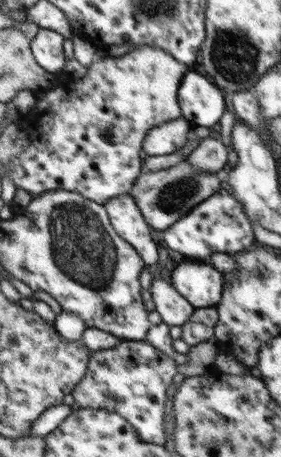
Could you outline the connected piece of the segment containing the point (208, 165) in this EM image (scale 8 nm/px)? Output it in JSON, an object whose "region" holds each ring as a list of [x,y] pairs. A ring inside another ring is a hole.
{"region":[[[204,138],[199,146],[189,154],[186,160],[194,170],[200,172],[216,173],[227,167],[227,160],[232,156],[231,149],[220,139]]]}

